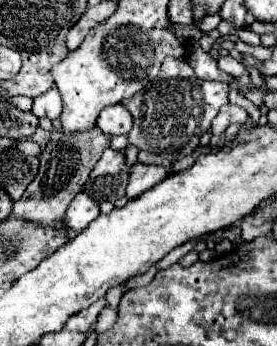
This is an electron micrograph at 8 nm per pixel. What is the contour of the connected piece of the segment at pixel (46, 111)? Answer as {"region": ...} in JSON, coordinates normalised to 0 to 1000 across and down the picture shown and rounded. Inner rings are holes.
{"region":[[[191,251],[170,269],[141,275],[119,298],[119,327],[134,338],[177,338],[177,344],[206,344],[220,332],[227,298],[220,298],[220,269]]]}

